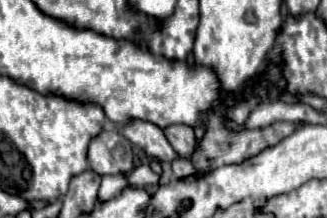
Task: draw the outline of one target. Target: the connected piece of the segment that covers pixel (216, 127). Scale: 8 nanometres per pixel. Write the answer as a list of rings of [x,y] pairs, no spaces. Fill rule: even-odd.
[[[211,115],[207,119],[207,131],[205,131],[205,137],[197,149],[197,153],[191,157],[191,161],[195,163],[197,167],[197,175],[189,177],[187,181],[191,179],[197,179],[203,171],[209,171],[209,169],[215,169],[215,167],[221,167],[221,165],[227,165],[227,163],[241,163],[243,159],[247,157],[253,157],[257,155],[259,151],[263,151],[265,147],[271,147],[275,143],[279,143],[281,139],[285,139],[287,135],[291,135],[295,129],[299,129],[301,125],[297,123],[273,123],[265,129],[253,129],[253,131],[229,131],[223,127],[221,123],[221,115]]]

